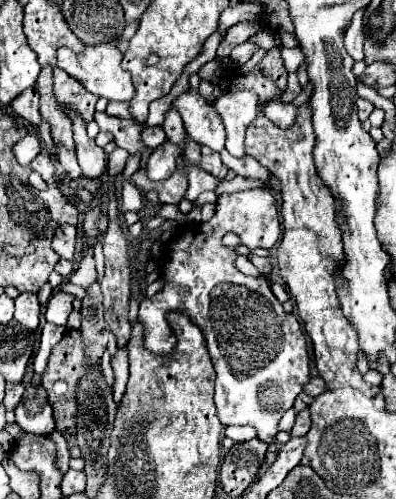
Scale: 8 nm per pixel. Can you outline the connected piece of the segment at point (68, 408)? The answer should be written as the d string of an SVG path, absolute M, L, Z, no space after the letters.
M69 329L65 333L65 337L53 347L51 355L49 355L49 363L41 375L41 385L47 391L49 403L53 407L53 415L55 415L55 423L57 423L57 431L61 431L65 437L71 437L77 429L75 429L75 415L77 415L77 403L75 403L75 391L77 391L77 383L81 377L85 377L87 373L87 359L83 355L83 347L81 347L81 337L77 331Z

